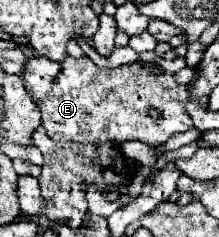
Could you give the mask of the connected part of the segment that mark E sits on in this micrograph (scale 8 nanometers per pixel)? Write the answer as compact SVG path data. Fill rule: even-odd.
M67 54L63 62L37 56L27 60L23 84L41 110L41 126L53 140L83 144L139 140L149 146L161 146L171 134L193 126L183 108L183 102L189 98L187 86L177 84L173 74L147 62L99 68L89 56L73 58ZM149 108L161 112L161 122L149 118Z

